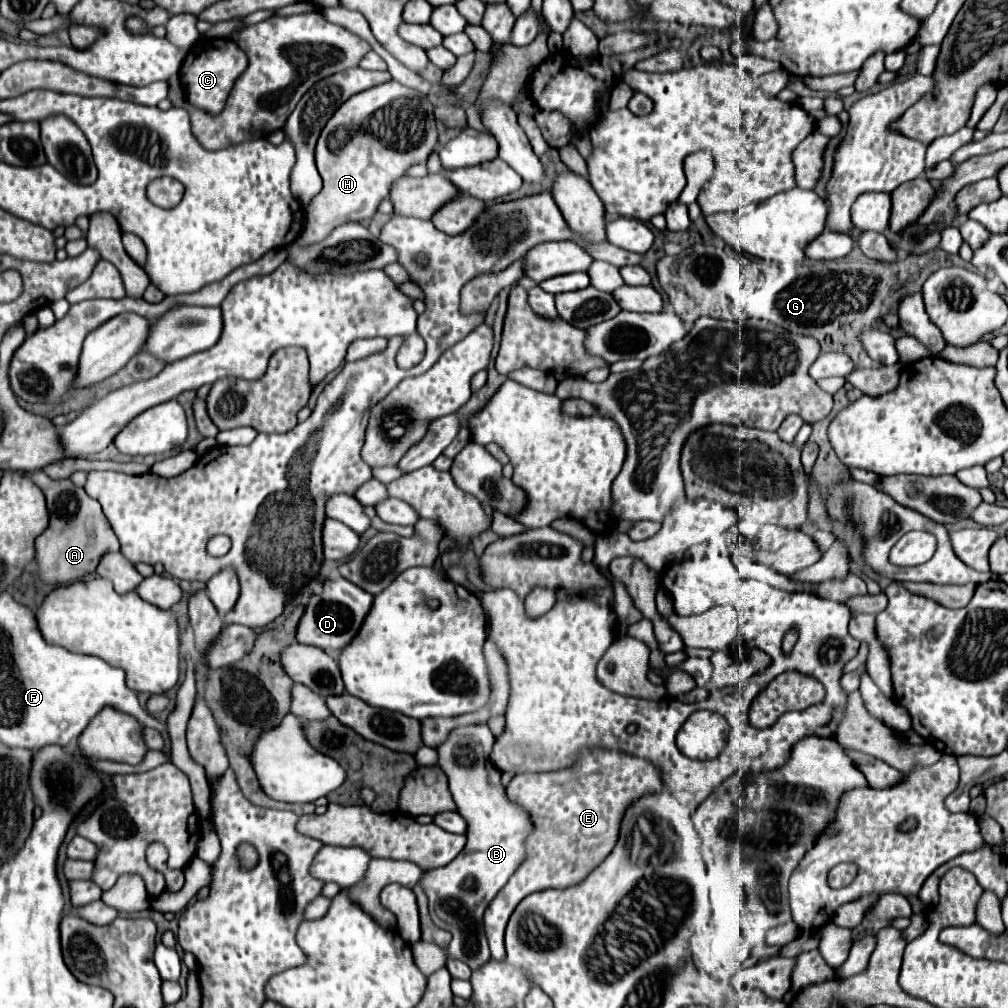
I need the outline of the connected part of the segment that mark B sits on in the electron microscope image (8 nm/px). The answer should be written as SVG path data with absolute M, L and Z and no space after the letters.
M473 724L453 728L447 740L437 748L437 764L449 780L449 792L457 806L457 814L461 814L467 822L465 850L461 850L461 854L453 862L449 862L449 866L437 870L421 870L421 866L405 860L371 860L369 870L365 872L365 882L357 882L357 886L341 890L347 892L349 898L353 898L353 902L357 902L381 927L392 929L396 926L396 918L393 915L392 919L392 913L381 906L381 888L393 882L407 888L421 884L423 892L429 898L431 916L443 922L445 928L453 934L453 940L445 948L423 940L411 946L413 960L425 976L445 968L449 958L465 962L471 970L477 970L477 966L489 962L491 956L481 922L483 912L497 896L497 892L507 884L517 866L525 860L523 842L531 834L533 824L519 806L511 804L505 798L505 788L501 786L501 772L489 762L493 742L495 738L489 728L485 728L485 724Z

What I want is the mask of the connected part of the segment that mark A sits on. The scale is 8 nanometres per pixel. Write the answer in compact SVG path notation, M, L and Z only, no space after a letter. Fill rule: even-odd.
M41 470L31 474L27 472L27 476L43 490L51 516L49 528L35 540L39 576L45 582L71 584L75 580L83 580L87 574L95 572L101 556L107 552L119 552L119 540L105 518L101 504L87 496L83 488L75 486L71 480L51 480ZM53 572L59 576L53 578Z

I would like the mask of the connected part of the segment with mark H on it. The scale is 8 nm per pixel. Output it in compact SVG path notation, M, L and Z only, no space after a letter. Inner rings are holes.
M391 80L351 96L347 102L339 106L333 118L329 118L317 140L315 162L323 178L323 190L305 208L305 228L297 238L297 244L309 246L309 242L321 242L321 238L327 238L333 232L333 228L349 220L361 222L365 218L373 218L379 202L389 194L391 184L399 176L403 176L409 170L409 166L427 162L435 146L437 122L433 116L433 104L423 92ZM387 106L389 112L383 112L387 114L383 122L389 128L391 142L383 142L381 138L373 136L371 128L367 126L369 118L377 110L387 110ZM341 134L351 136L339 148L337 142Z

